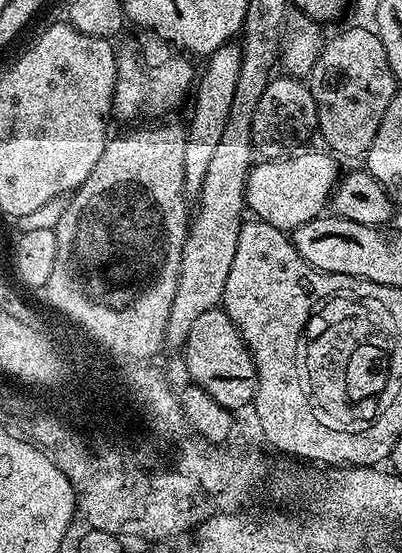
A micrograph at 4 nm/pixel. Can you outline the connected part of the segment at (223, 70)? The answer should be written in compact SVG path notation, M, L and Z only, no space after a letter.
M236 41L223 43L218 49L214 49L211 55L207 56L204 72L199 72L198 82L194 87L194 99L196 95L196 108L192 111L192 120L186 123L184 140L186 141L186 154L182 161L182 177L184 178L184 190L189 196L199 196L202 189L202 181L206 181L206 172L209 169L210 161L214 152L218 149L218 140L222 138L222 129L226 129L226 117L230 113L230 105L234 101L234 85L238 85L238 73L242 65L240 56L240 44Z

